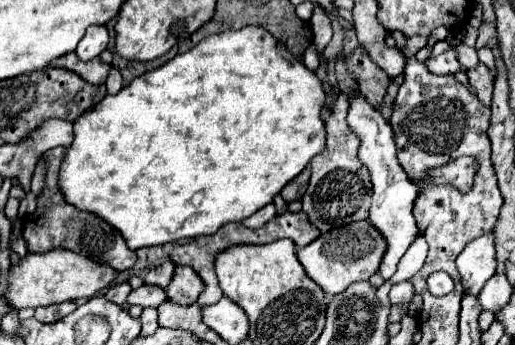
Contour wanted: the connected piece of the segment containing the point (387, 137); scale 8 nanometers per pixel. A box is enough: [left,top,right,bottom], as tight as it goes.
[348,93,420,281]

